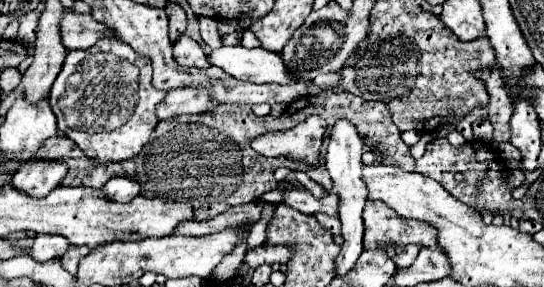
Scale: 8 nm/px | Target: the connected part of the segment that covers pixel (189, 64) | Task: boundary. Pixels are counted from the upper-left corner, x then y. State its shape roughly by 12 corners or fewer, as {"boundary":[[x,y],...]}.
{"boundary":[[188,36],[174,44],[174,60],[186,68],[210,66],[200,44]]}

